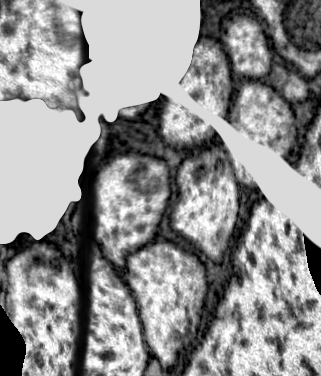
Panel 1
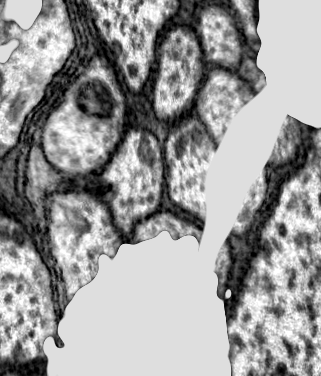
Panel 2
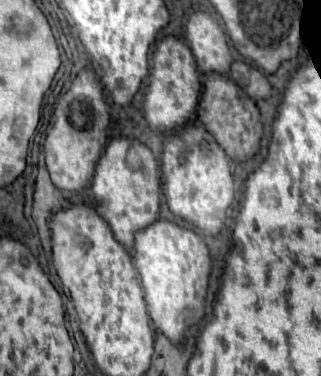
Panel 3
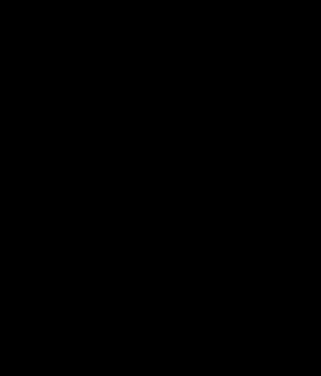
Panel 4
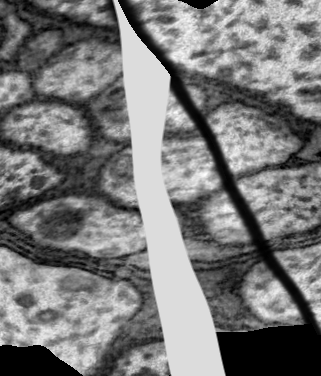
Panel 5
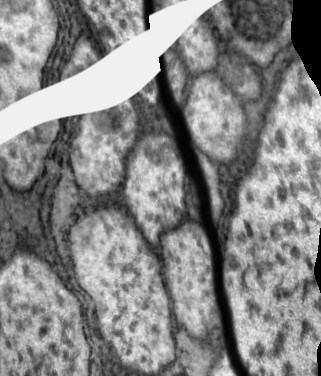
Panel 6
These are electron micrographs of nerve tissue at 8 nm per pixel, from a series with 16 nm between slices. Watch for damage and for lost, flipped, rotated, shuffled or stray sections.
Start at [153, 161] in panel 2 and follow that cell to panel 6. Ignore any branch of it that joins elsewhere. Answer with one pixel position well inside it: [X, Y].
[155, 191]

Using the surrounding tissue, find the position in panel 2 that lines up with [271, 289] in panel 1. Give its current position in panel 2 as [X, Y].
[302, 258]

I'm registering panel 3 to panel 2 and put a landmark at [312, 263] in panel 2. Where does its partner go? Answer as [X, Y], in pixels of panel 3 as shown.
[287, 258]

